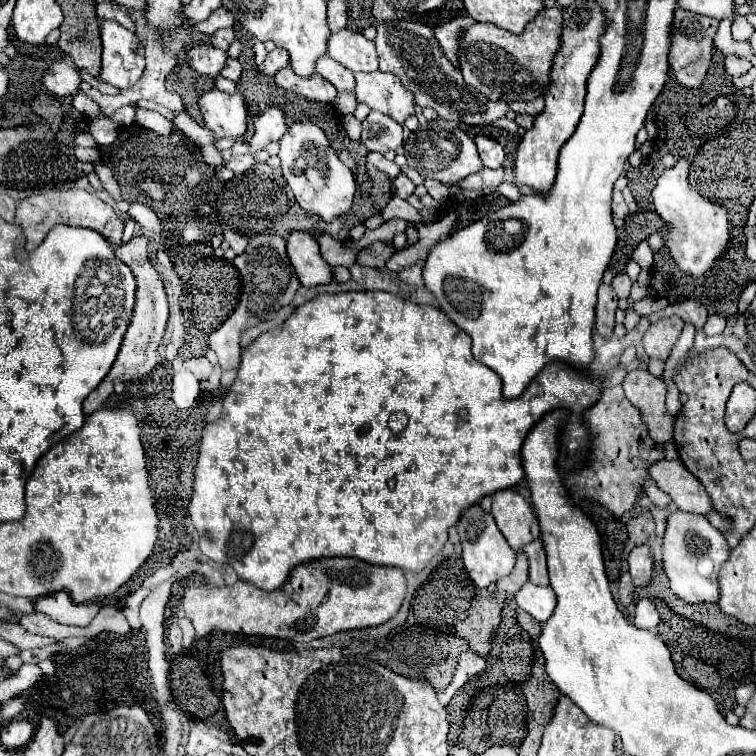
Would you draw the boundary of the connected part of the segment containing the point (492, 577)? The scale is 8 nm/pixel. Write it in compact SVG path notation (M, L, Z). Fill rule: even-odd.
M479 504L471 506L459 520L457 524L459 536L461 536L461 544L463 544L463 562L465 562L465 570L471 576L471 580L479 586L479 588L487 588L489 584L497 582L503 576L509 576L511 570L515 568L515 556L517 552L507 544L505 536L501 536L495 520L491 514L483 512Z

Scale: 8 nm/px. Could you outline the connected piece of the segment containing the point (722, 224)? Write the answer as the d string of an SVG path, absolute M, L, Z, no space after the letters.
M679 168L665 170L657 178L657 186L653 188L651 198L657 214L671 226L671 232L667 232L663 240L677 266L693 278L703 276L713 268L713 260L725 252L725 248L731 244L729 240L733 238L731 224L725 220L725 208L721 208L721 204L713 204L713 200L705 200L705 196L693 190L685 180L685 172Z

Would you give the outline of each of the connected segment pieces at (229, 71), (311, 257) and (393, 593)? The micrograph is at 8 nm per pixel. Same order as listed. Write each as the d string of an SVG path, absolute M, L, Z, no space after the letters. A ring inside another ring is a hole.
M227 58L227 64L225 64L225 68L221 70L221 76L225 76L225 78L237 82L239 76L241 76L241 64L239 64L239 60Z
M291 232L287 236L287 256L303 286L319 286L333 280L331 266L319 254L319 244L309 232Z
M319 558L297 564L289 572L283 588L273 594L261 594L261 590L245 580L221 588L203 584L197 586L199 596L187 598L185 594L185 598L181 598L181 606L197 636L205 636L211 630L221 630L247 636L273 636L293 642L311 642L336 632L370 628L387 622L397 614L405 588L405 574L399 568L373 566L357 558Z

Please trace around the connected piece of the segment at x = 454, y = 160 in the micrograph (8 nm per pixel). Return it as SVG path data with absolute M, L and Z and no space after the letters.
M441 118L431 120L427 126L417 128L415 132L409 132L403 142L403 154L407 158L407 166L415 168L423 178L433 178L443 184L457 184L465 176L483 168L473 138L469 138L461 128L453 128Z

